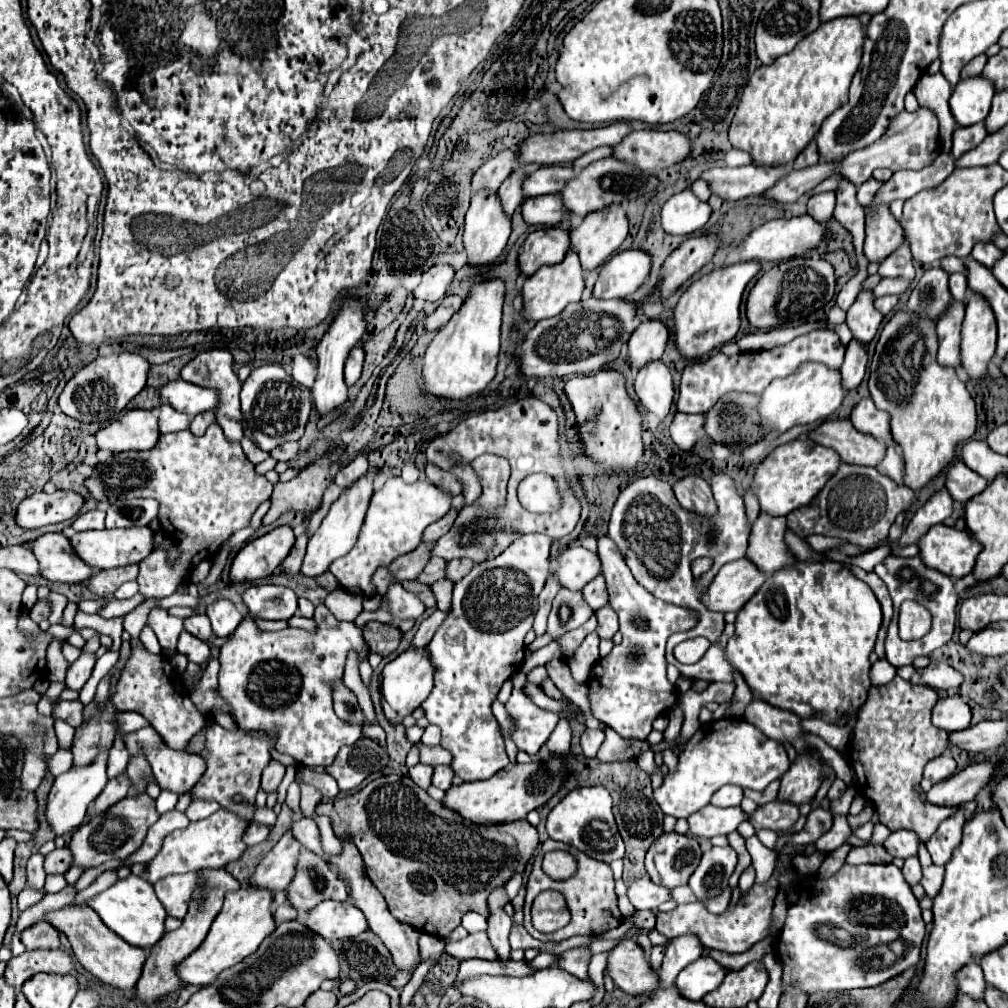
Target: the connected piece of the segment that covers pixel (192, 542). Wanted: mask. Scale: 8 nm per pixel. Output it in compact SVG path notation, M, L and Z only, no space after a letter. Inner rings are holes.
M212 424L200 438L190 430L162 434L152 450L114 454L106 464L96 466L94 474L86 480L86 486L94 498L108 502L124 496L158 500L158 520L162 530L170 538L174 536L180 556L170 562L166 552L152 552L140 562L138 592L146 600L170 596L180 584L186 584L192 570L202 560L212 558L234 530L248 526L250 516L272 494L272 484L264 476L254 474L254 466L244 456L240 444L228 442L218 424ZM130 478L148 480L142 486L126 490L124 484Z

